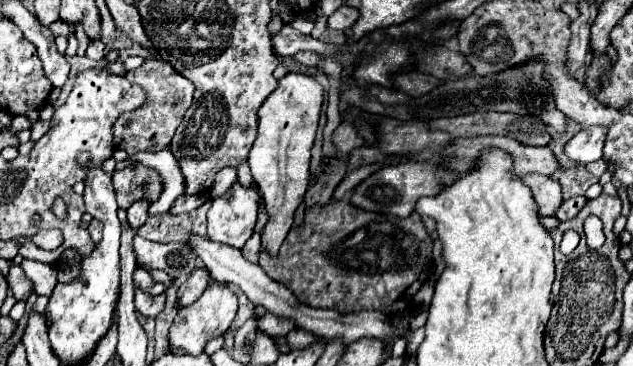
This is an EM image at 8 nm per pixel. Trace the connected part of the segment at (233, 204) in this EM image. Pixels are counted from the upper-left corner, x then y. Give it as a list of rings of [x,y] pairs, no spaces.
[[[235,182],[229,192],[213,198],[207,212],[207,236],[213,242],[243,248],[257,224],[261,194],[257,188],[245,188]]]

